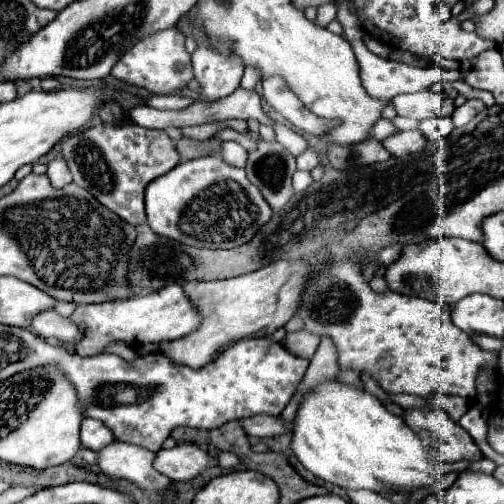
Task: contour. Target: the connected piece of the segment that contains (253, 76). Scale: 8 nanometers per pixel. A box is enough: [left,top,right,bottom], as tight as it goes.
[240,68,260,90]

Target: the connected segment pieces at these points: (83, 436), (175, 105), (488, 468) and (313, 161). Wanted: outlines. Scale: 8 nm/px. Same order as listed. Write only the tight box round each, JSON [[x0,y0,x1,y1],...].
[[80,418,114,452],[146,96,194,110],[465,458,497,474],[296,148,318,170]]

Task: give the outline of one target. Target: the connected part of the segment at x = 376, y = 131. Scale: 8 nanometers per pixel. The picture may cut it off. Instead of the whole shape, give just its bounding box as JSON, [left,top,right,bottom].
[370,118,396,140]

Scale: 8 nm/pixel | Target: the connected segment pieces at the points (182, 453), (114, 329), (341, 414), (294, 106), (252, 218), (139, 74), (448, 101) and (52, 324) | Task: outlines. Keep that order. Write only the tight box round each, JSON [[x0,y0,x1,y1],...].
[[154,444,210,480],[72,284,202,356],[292,380,442,492],[262,78,340,138],[146,156,272,250],[110,28,194,94],[392,90,454,120],[32,310,82,342]]

